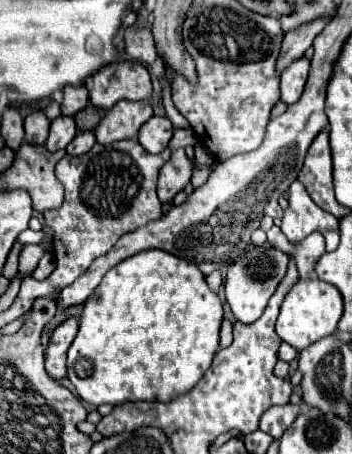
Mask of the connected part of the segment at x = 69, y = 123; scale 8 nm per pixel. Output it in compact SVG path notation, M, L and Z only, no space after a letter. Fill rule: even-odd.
M59 116L51 122L51 132L49 138L45 142L45 146L55 152L61 148L67 148L67 144L77 136L77 128L75 128L75 120L69 116Z

